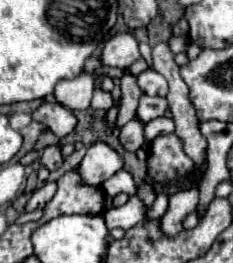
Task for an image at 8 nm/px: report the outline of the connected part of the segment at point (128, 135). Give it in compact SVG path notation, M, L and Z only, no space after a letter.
M132 119L128 121L122 129L120 129L120 143L128 149L128 151L138 151L144 143L144 123L140 119Z

